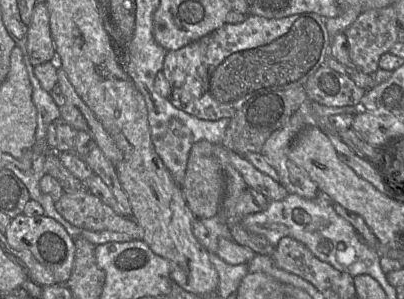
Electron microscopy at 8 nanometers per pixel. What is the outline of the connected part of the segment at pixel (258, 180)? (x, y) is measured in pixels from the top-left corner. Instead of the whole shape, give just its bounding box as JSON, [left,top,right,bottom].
[228,150,287,201]

